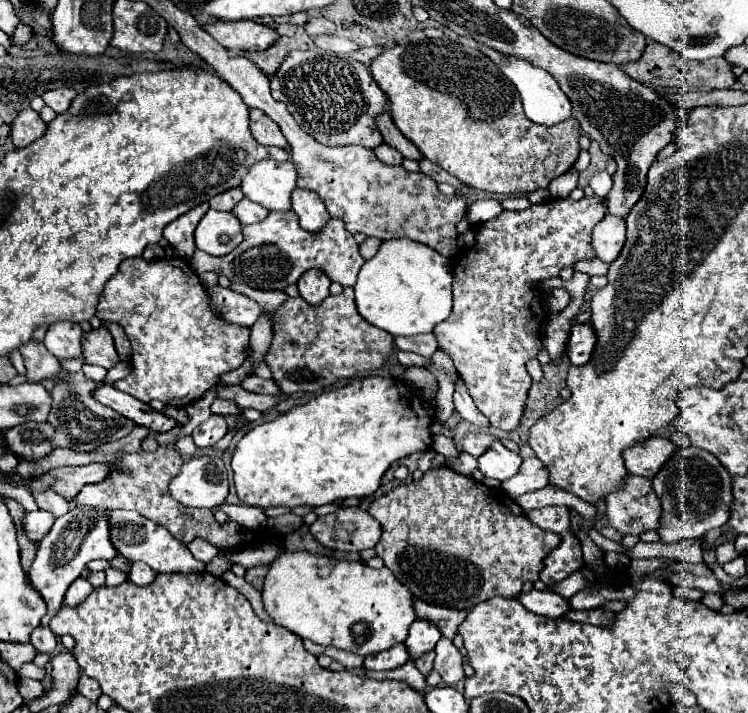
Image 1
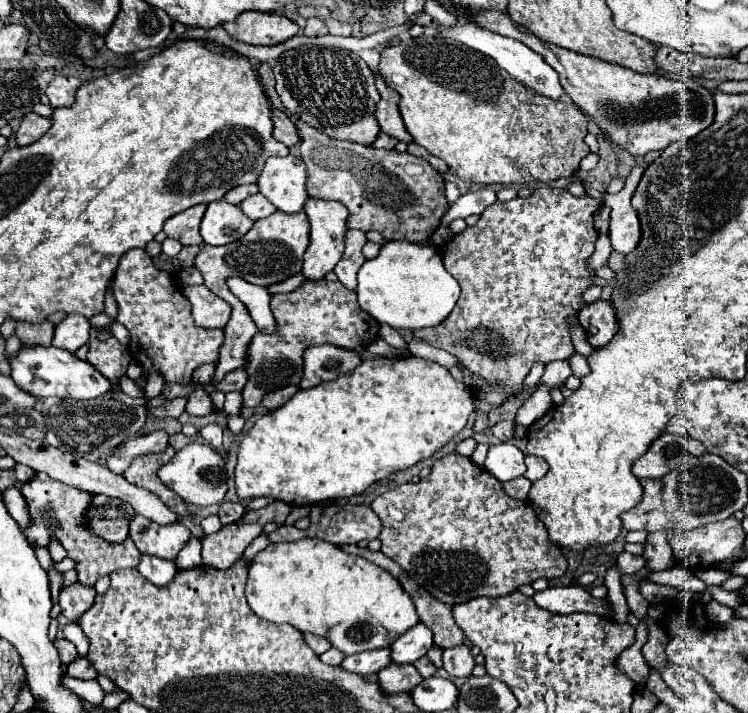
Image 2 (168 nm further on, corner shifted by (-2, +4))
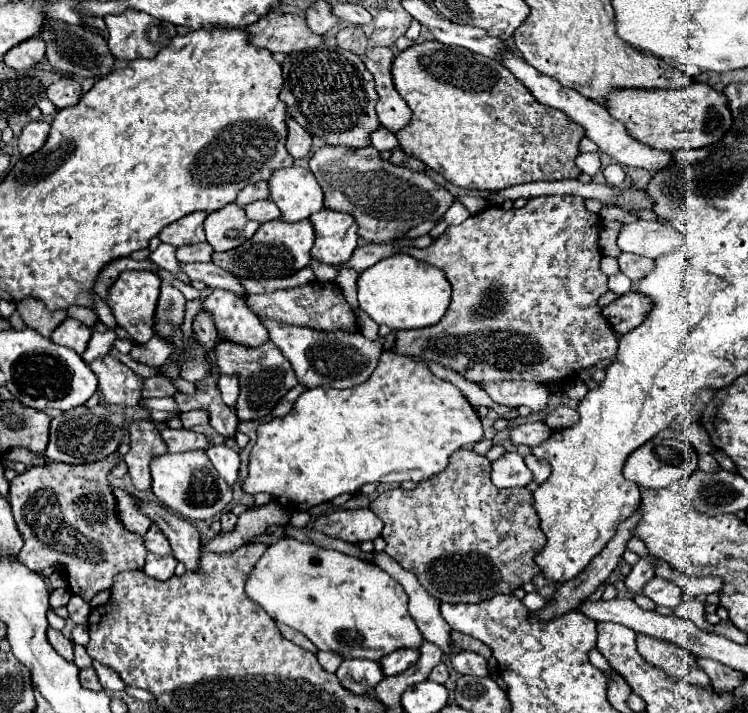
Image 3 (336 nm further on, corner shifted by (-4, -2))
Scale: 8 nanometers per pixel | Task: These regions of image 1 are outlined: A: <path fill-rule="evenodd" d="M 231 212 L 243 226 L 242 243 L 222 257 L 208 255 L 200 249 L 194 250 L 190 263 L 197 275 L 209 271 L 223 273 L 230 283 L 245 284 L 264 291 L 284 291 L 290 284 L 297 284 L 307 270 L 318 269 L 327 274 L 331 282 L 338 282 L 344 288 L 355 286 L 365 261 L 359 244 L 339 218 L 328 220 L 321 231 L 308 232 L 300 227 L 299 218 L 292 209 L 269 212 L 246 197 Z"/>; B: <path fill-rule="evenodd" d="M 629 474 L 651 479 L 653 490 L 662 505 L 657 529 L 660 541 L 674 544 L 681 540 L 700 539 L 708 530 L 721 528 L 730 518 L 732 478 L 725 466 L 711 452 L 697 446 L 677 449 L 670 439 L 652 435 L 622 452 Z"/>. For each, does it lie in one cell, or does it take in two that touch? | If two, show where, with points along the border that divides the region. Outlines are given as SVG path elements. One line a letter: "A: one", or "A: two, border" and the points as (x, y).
A: two, border (269, 212), (259, 221), (246, 224), (243, 227)
B: two, border (677, 449), (659, 468), (653, 479)

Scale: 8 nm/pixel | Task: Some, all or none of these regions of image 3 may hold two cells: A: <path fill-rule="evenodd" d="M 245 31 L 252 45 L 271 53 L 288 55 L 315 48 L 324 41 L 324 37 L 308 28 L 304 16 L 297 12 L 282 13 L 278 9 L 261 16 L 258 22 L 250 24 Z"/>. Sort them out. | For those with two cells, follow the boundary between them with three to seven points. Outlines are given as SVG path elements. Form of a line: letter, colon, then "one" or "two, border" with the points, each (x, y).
A: one

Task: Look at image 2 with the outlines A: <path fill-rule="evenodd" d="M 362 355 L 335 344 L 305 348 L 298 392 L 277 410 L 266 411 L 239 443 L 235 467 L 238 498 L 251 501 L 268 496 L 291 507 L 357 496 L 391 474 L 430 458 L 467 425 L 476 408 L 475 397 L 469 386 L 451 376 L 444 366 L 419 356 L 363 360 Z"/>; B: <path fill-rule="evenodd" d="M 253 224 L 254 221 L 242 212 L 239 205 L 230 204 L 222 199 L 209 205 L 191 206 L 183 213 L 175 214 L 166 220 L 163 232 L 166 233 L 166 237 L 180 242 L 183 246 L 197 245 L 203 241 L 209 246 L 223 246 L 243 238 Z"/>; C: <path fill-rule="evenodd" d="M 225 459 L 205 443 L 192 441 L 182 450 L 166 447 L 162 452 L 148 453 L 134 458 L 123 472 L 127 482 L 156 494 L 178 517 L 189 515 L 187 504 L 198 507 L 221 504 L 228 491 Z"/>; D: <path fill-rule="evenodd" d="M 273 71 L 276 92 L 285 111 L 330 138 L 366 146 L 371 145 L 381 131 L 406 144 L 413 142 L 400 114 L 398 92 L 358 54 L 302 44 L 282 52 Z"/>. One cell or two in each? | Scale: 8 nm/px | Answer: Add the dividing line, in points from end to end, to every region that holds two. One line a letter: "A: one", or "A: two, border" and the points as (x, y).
A: two, border (363, 360), (350, 373), (346, 372), (311, 387), (299, 388)
B: two, border (207, 205), (199, 224), (199, 233), (203, 240)
C: two, border (175, 451), (173, 456), (156, 471), (156, 475), (185, 504)
D: two, border (372, 70), (374, 85), (379, 93), (374, 115), (380, 130)

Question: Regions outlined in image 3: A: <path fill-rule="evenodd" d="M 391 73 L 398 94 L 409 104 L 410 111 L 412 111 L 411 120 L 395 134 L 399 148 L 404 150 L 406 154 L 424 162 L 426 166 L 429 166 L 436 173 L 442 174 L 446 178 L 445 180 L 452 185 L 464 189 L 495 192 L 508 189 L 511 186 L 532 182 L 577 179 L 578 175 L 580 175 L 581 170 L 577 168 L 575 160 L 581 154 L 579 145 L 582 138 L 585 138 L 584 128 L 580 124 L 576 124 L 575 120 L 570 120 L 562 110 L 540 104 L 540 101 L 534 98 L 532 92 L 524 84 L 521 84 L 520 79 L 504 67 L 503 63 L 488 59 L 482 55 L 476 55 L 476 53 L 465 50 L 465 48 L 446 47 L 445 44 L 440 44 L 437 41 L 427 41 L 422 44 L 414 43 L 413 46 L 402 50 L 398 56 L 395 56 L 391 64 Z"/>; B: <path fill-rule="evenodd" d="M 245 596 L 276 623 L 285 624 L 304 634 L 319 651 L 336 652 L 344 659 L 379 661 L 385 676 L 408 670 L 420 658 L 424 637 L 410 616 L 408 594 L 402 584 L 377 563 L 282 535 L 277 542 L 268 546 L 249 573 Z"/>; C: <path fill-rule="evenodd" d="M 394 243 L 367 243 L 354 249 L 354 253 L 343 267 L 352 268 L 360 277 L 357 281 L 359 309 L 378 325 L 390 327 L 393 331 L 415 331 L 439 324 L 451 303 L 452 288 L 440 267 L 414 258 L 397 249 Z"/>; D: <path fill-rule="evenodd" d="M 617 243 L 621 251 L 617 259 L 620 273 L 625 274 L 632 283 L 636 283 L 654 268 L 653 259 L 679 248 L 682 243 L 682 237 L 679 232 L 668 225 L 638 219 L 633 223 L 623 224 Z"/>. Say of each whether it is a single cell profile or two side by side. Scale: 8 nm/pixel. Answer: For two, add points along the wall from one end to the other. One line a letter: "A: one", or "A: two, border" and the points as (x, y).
A: one
B: two, border (419, 649), (417, 647), (399, 647), (384, 655), (379, 661)
C: two, border (400, 250), (380, 259), (360, 273)
D: two, border (621, 252), (630, 252), (652, 259)

